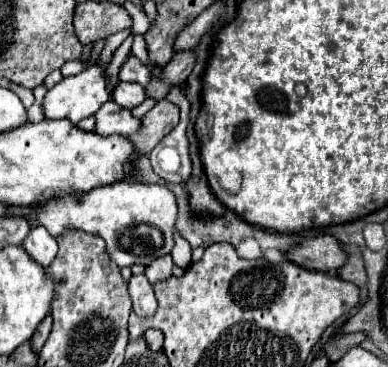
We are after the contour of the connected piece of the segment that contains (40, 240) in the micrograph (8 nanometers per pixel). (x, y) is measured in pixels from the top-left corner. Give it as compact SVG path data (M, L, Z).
M34 226L30 230L30 234L26 236L26 240L22 242L24 250L32 256L32 260L36 260L40 266L48 268L52 258L58 252L58 244L56 240L48 234L48 230L44 226Z

